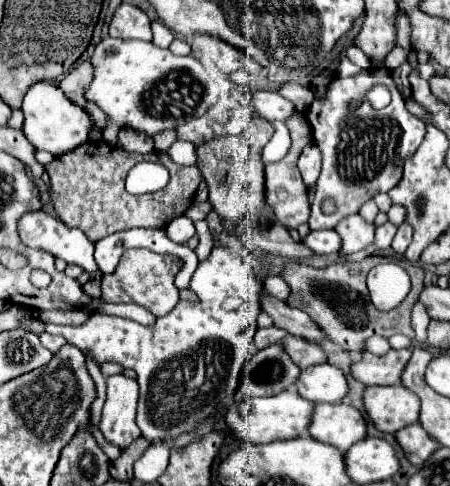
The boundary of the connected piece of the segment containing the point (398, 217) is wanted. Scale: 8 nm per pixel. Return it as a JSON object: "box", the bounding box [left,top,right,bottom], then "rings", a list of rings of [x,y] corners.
{"box":[388,204,406,226],"rings":[[[392,204],[392,208],[388,210],[388,220],[396,226],[400,226],[404,220],[406,220],[406,208],[404,206],[398,206],[398,204]]]}

